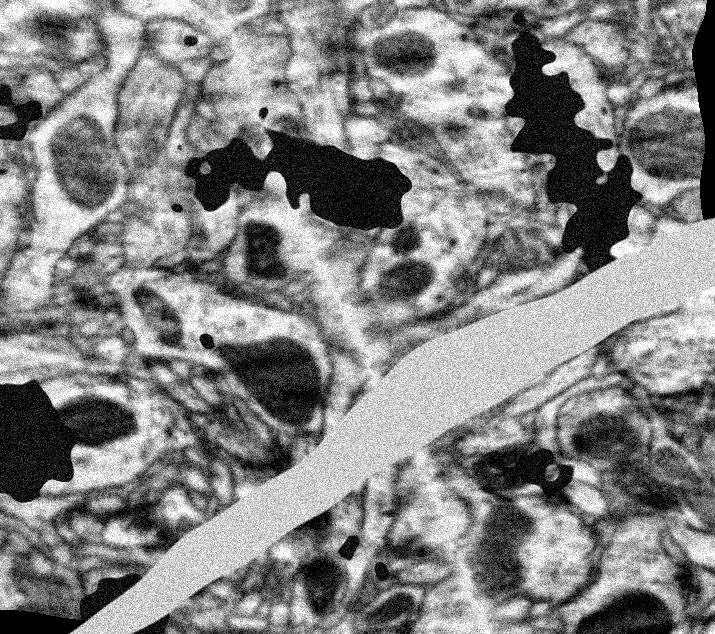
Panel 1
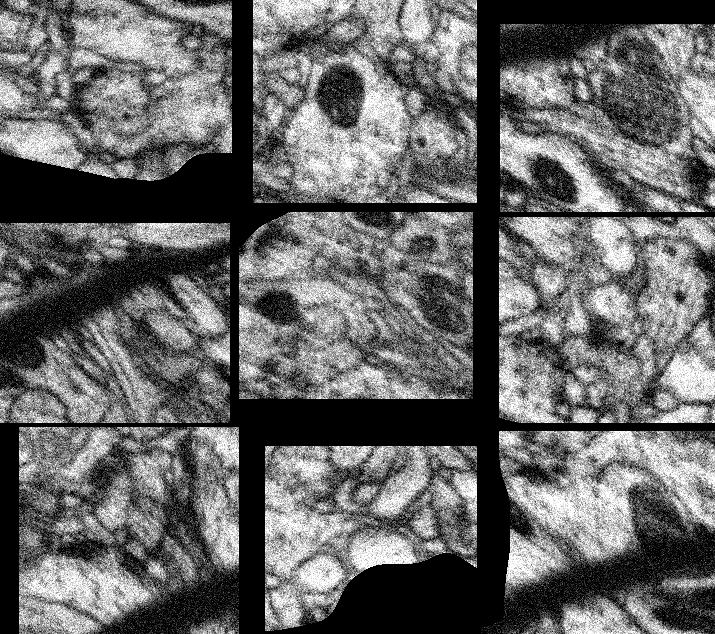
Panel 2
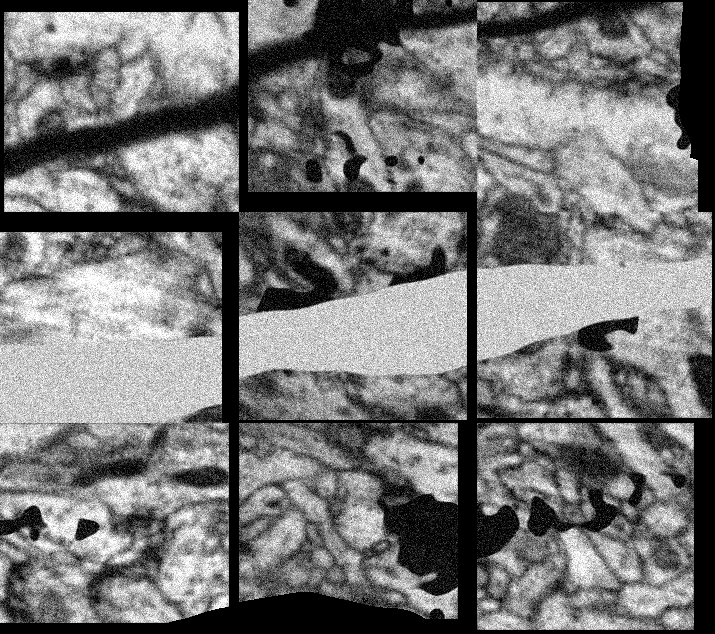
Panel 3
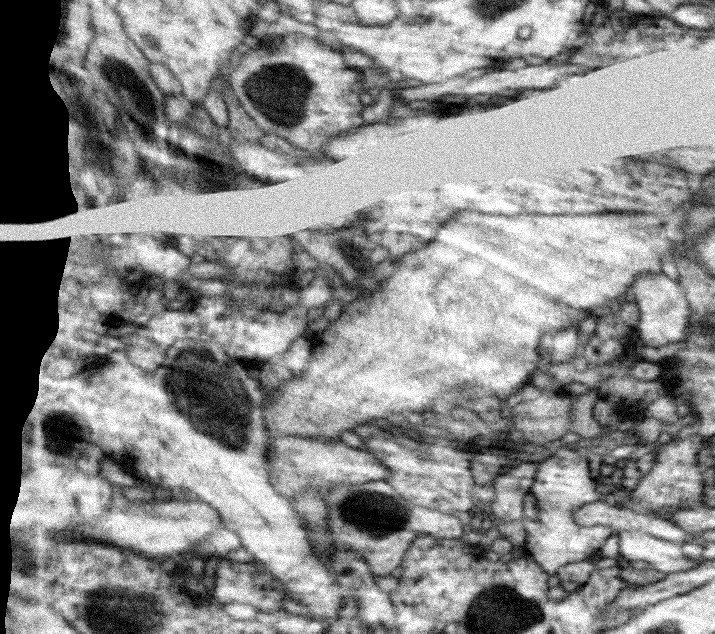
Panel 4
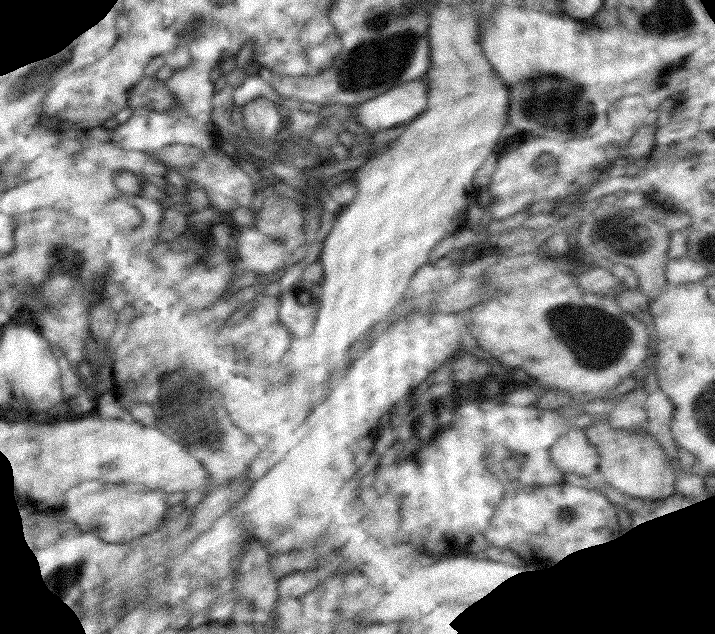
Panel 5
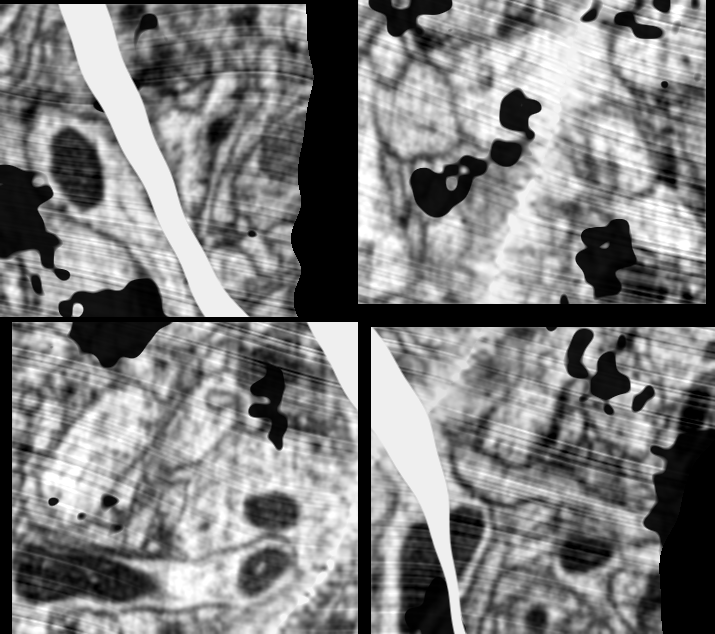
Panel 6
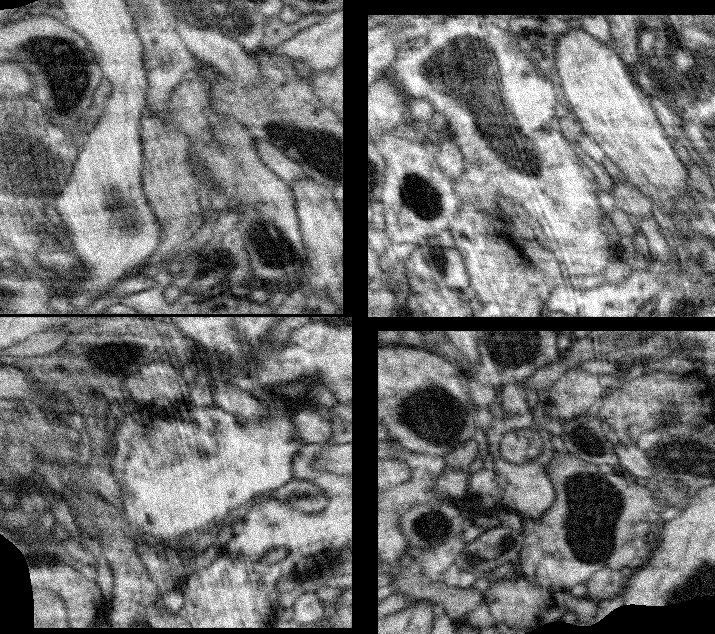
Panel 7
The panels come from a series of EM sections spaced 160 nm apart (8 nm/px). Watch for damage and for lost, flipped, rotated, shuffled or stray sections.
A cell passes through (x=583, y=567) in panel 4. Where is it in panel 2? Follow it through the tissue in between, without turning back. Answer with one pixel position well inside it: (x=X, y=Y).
(x=446, y=502)

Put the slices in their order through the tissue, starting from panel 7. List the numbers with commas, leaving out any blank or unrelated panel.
7, 1, 6, 3, 2, 5, 4

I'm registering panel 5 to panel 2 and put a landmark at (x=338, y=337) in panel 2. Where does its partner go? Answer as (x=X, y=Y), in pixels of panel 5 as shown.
(x=662, y=152)

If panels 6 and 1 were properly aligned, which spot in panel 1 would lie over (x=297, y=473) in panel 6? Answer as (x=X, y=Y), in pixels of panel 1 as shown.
(x=440, y=254)

